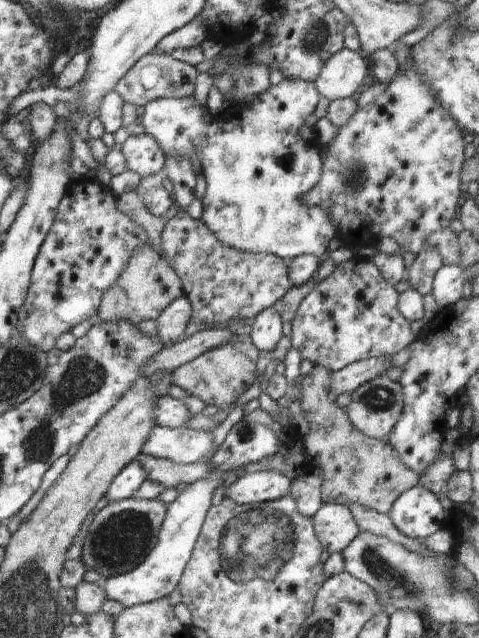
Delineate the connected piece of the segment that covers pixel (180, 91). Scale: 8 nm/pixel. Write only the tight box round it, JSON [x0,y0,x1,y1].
[114,54,195,105]

